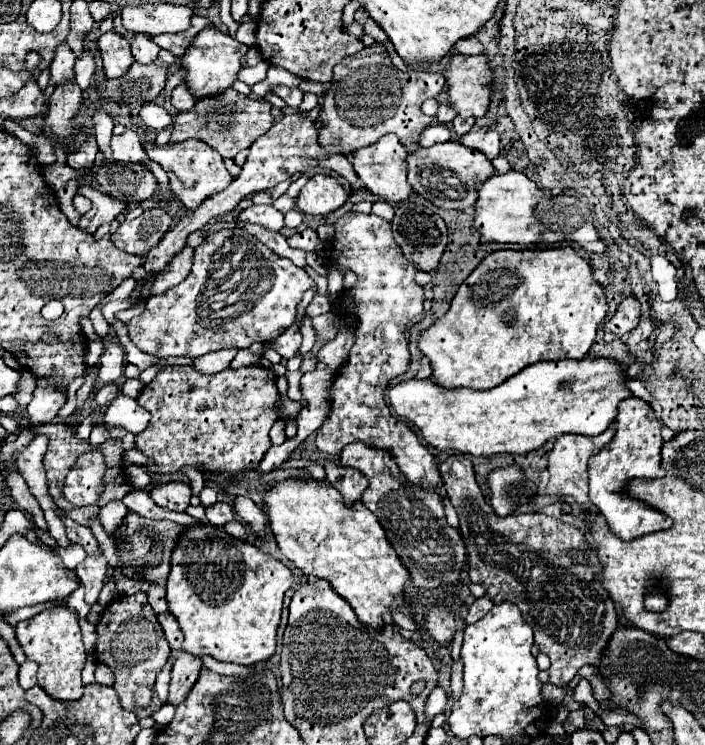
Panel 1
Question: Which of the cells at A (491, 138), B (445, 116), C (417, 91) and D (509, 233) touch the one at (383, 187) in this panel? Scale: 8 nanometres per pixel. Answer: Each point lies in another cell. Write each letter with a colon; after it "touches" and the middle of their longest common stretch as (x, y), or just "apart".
A: apart
B: apart
C: touches (379, 138)
D: apart

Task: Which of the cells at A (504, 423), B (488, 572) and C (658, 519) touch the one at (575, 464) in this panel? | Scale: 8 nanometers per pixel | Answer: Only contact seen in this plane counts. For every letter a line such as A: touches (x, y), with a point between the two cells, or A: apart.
A: touches (583, 434)
B: touches (534, 511)
C: touches (587, 467)

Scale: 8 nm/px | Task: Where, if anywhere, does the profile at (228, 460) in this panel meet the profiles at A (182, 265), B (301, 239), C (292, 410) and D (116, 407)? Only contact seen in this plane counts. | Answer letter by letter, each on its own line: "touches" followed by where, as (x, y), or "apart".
A: apart
B: apart
C: touches (276, 407)
D: touches (147, 411)

